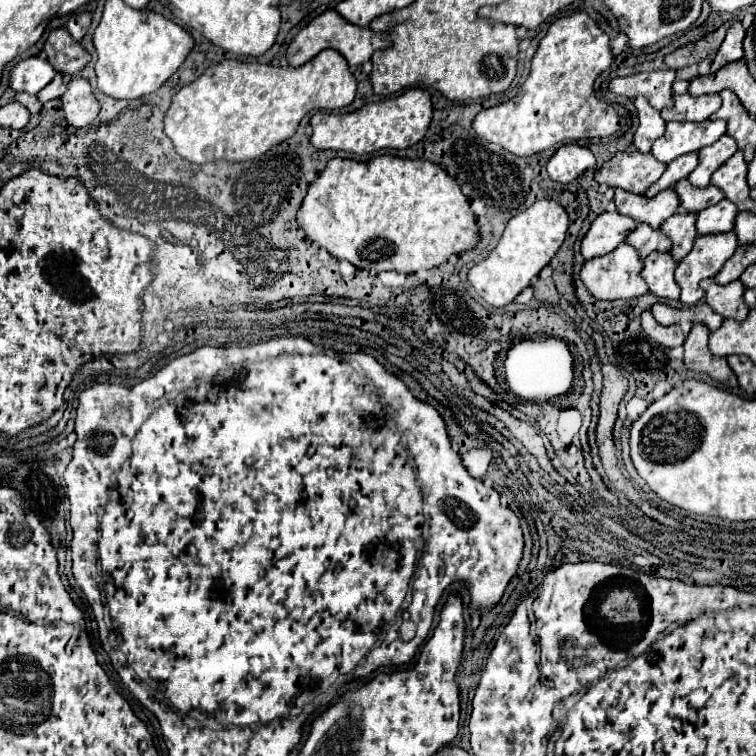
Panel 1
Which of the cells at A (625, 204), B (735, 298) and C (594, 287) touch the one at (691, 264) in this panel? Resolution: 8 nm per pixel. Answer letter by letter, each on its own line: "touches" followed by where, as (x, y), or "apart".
A: apart
B: touches (702, 288)
C: apart

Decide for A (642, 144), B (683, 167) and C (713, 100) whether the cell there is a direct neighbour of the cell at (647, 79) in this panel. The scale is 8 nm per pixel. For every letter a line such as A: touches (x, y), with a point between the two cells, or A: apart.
A: touches (648, 101)
B: apart
C: touches (673, 101)

